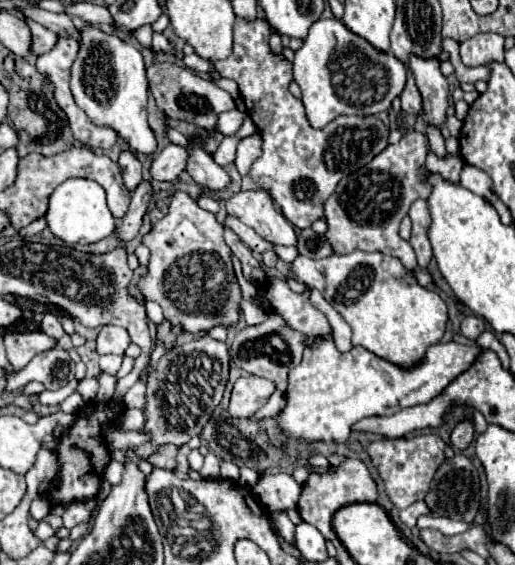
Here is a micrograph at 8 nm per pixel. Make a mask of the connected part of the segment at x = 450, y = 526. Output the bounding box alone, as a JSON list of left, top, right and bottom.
[417,516,471,536]

